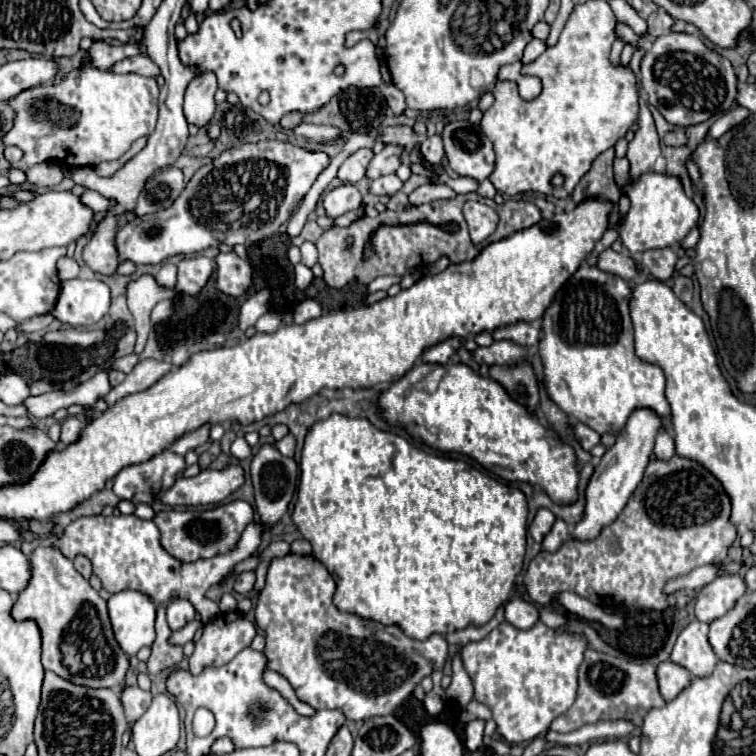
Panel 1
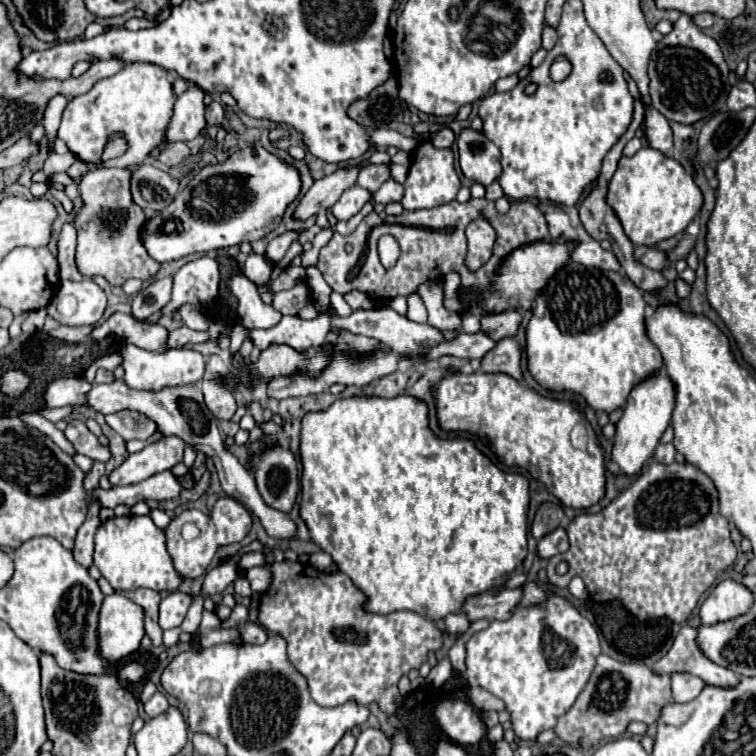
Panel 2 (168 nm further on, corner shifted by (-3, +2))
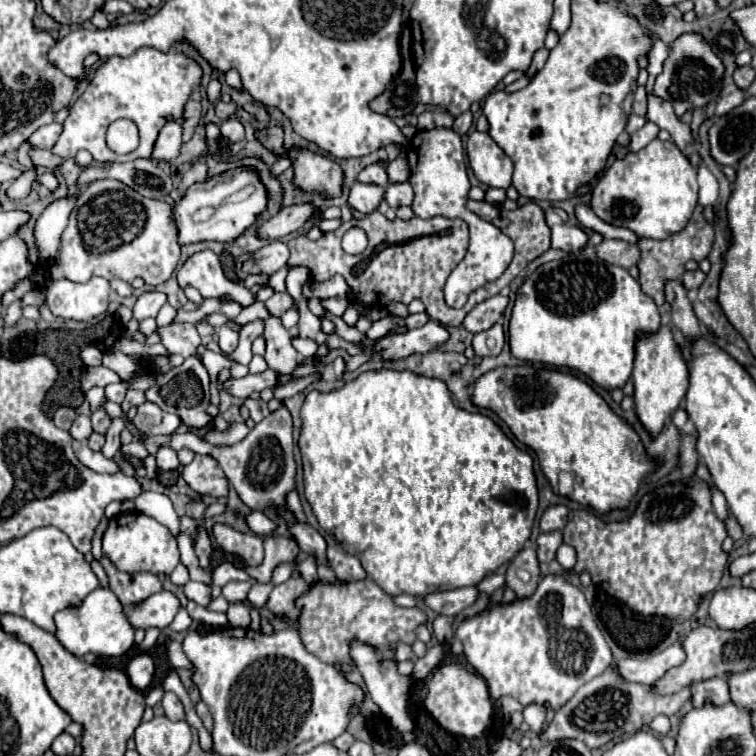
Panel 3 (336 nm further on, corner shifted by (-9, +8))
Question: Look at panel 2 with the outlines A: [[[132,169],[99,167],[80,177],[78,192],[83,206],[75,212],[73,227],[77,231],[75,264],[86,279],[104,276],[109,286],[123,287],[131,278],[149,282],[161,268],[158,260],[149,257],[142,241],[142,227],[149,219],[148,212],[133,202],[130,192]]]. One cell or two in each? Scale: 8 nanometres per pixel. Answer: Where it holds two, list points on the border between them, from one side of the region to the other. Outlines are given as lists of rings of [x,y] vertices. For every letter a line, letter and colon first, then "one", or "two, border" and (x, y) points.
A: one

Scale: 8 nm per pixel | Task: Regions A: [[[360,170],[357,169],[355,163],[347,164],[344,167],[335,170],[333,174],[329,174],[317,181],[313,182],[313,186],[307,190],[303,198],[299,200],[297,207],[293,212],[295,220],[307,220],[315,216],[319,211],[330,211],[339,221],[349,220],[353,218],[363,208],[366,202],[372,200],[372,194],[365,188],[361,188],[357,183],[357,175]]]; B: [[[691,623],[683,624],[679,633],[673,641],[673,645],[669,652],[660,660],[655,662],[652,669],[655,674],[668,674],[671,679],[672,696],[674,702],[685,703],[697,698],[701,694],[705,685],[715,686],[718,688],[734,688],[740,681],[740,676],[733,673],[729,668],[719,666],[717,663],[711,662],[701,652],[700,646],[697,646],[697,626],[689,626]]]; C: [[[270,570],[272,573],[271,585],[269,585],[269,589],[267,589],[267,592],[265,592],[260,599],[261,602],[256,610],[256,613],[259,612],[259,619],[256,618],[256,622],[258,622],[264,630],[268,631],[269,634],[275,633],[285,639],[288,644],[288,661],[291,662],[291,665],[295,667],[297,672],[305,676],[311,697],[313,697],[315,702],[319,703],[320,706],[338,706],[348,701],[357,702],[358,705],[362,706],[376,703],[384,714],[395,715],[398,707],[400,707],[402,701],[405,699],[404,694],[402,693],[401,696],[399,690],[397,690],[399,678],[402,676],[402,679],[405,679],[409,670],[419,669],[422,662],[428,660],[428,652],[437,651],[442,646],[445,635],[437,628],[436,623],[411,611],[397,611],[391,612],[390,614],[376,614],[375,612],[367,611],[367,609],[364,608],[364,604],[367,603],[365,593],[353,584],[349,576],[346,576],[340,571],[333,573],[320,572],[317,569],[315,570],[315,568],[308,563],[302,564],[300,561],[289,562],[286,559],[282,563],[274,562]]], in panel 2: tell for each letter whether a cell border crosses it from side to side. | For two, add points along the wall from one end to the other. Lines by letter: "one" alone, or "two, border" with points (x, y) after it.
A: two, border (355, 184), (345, 189), (330, 209)
B: two, border (670, 675), (673, 672), (692, 673), (700, 677), (705, 684)
C: one

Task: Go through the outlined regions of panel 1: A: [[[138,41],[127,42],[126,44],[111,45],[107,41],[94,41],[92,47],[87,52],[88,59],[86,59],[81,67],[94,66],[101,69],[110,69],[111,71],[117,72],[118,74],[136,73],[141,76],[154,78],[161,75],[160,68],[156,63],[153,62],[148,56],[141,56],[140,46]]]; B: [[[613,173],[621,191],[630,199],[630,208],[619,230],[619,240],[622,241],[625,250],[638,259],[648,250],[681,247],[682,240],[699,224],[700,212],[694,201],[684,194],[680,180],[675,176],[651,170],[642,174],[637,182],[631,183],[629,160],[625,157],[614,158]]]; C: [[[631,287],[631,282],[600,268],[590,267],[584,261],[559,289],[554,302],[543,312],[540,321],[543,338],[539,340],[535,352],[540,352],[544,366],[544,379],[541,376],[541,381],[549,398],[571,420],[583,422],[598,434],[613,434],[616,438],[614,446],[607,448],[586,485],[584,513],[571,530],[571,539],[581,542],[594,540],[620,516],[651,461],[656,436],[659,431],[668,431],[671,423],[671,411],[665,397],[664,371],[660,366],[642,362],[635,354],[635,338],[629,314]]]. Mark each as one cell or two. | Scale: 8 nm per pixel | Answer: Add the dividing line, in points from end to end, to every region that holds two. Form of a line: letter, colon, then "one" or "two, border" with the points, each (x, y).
A: two, border (139, 55), (121, 59), (109, 68)
B: one
C: two, border (661, 430), (659, 419), (649, 409), (641, 407), (629, 416), (615, 436)

